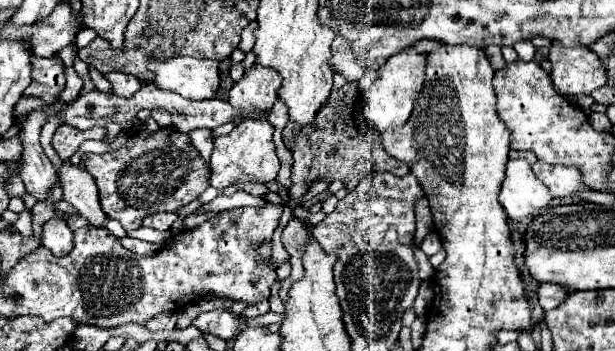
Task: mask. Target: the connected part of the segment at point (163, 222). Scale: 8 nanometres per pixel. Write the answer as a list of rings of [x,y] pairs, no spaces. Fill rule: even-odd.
[[[154,213],[154,215],[148,215],[142,225],[144,227],[152,227],[152,229],[158,229],[158,231],[170,231],[170,225],[174,223],[178,215],[176,213]]]

